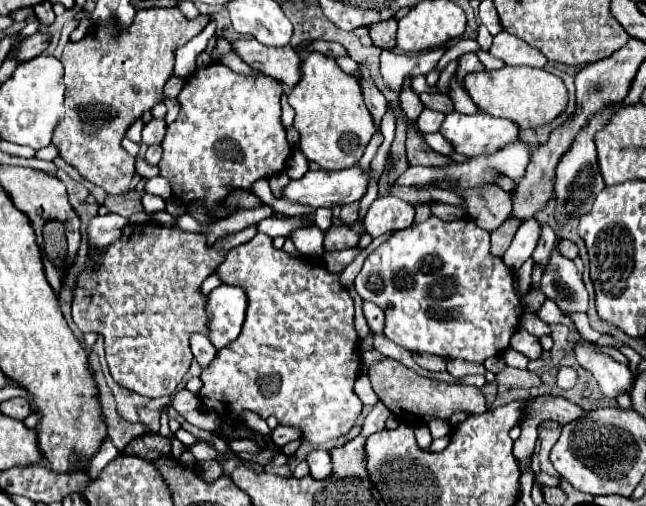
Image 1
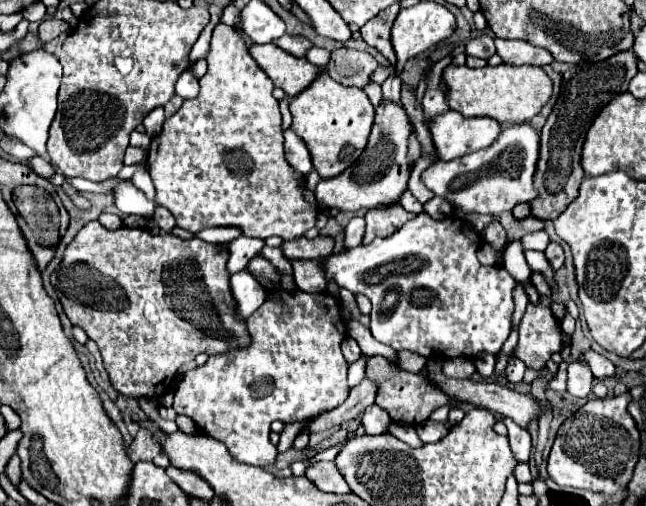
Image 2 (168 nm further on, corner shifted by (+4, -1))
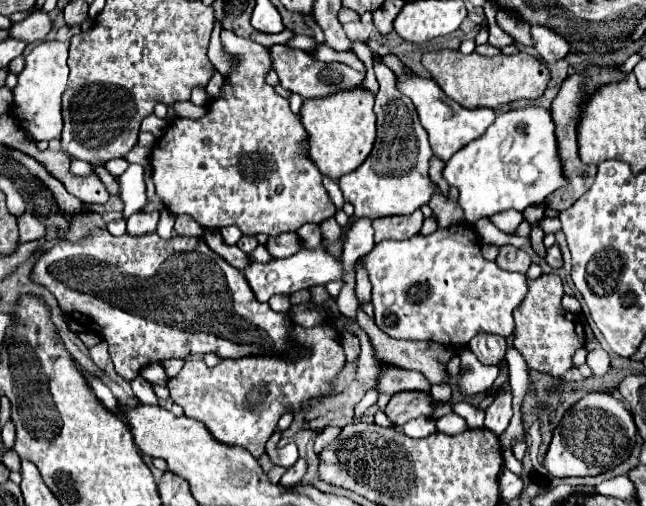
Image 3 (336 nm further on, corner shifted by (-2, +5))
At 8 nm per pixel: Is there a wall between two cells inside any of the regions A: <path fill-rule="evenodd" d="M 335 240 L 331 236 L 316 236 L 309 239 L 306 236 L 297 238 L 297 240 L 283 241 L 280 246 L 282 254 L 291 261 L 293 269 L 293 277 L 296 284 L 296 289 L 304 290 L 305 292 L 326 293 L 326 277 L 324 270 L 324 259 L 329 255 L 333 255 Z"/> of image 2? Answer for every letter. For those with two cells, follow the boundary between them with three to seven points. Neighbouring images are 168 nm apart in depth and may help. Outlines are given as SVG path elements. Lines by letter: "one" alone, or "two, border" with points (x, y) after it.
A: two, border (323, 259), (293, 258), (290, 260)

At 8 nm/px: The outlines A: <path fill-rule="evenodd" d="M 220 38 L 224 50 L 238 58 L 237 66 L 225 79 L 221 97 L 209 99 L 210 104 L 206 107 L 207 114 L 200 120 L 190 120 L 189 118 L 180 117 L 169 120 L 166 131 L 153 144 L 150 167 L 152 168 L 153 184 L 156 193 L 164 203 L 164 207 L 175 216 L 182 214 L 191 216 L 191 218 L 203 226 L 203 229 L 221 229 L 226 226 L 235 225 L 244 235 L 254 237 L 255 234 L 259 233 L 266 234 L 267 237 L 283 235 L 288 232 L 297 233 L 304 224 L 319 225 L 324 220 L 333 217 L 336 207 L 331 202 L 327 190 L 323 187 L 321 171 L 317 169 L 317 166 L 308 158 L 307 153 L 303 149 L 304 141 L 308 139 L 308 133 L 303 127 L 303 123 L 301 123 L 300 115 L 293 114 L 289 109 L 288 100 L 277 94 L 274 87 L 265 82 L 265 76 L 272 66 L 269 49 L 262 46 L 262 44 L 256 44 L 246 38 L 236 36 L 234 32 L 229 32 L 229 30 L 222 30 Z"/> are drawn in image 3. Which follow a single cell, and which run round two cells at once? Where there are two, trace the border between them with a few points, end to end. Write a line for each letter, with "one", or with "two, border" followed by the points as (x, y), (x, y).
A: one

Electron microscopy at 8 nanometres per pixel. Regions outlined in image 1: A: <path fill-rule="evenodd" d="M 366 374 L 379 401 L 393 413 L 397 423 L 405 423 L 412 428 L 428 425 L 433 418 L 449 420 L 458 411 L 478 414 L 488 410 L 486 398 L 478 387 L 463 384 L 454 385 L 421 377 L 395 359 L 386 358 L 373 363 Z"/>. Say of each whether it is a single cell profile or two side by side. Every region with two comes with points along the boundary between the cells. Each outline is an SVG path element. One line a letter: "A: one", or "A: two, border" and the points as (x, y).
A: one

